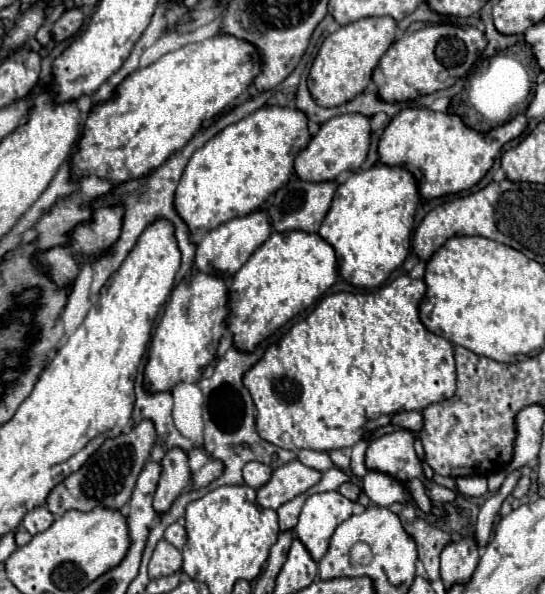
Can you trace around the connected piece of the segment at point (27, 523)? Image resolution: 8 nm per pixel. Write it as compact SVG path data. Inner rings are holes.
M35 507L31 509L25 519L23 519L23 529L27 529L31 535L37 535L37 533L43 533L45 529L51 527L51 523L55 521L55 517L45 509L45 507Z

